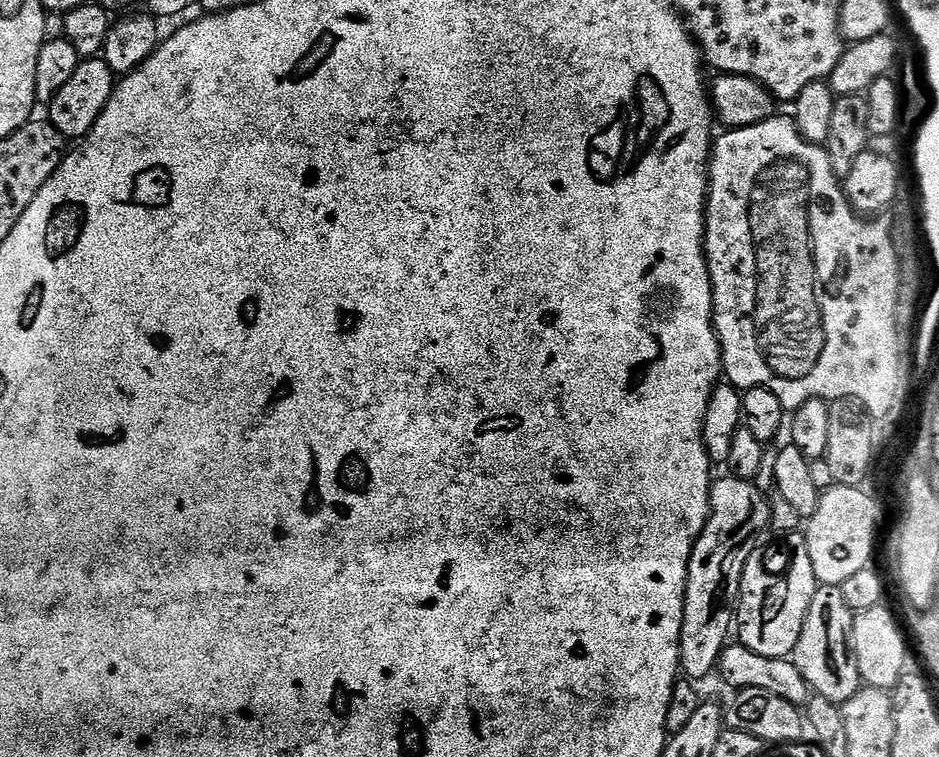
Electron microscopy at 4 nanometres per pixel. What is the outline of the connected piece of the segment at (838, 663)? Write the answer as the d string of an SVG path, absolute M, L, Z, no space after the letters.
M820 586L810 602L806 622L802 626L802 638L791 654L791 661L798 666L802 678L815 695L843 706L862 687L860 671L852 659L852 618L854 613L846 606L839 587Z

